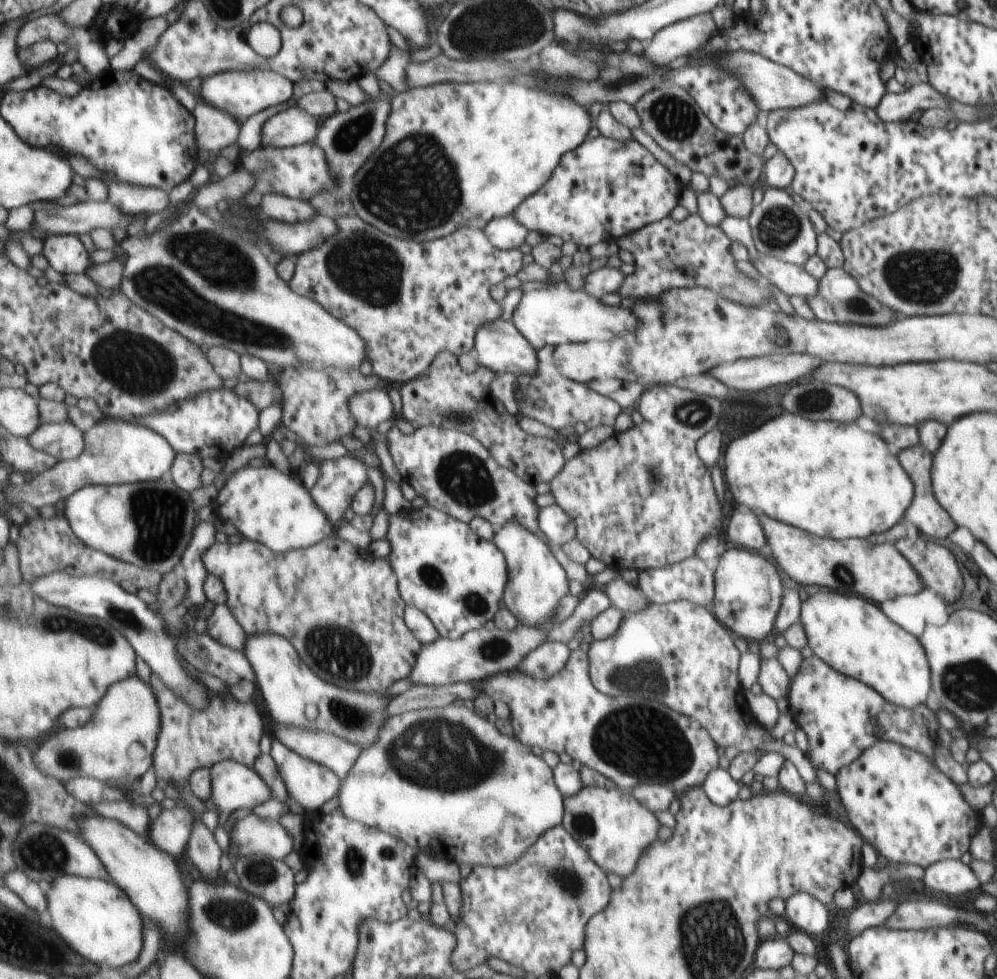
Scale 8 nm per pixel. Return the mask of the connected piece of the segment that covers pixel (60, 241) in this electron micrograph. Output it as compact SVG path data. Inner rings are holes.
M76 234L49 236L43 241L43 254L59 274L81 274L89 267L89 254Z

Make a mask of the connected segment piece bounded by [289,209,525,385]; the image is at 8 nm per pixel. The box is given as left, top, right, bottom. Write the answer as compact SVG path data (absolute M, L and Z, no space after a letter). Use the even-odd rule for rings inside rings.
M353 209L334 219L339 226L335 236L297 256L295 274L289 286L297 294L321 303L335 318L349 321L365 341L372 372L391 384L400 385L427 373L433 358L440 353L457 357L472 352L476 330L499 316L499 304L489 296L489 288L503 282L507 276L515 276L525 266L525 254L521 250L499 250L488 241L483 229L475 227L463 226L449 236L415 242L386 235L363 222ZM475 280L483 282L481 296L475 288L471 292Z

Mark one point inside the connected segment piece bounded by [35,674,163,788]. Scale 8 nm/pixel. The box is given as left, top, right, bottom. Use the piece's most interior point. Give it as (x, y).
(118, 746)

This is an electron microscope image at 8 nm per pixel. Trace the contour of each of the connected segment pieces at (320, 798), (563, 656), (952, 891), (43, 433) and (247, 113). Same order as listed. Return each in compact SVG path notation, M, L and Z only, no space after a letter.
M279 740L272 741L270 753L273 756L273 760L277 762L281 778L283 778L283 782L285 782L285 786L287 786L287 790L289 791L288 796L291 800L299 802L303 808L306 808L307 812L310 810L321 810L327 802L331 802L337 794L340 794L340 790L342 789L341 780L339 780L339 776L333 770L329 770L329 768L314 760L299 756L297 752L289 750Z
M547 640L516 666L517 672L531 676L531 678L535 678L535 681L545 680L563 668L569 654L570 650L563 642Z
M959 859L941 860L927 866L923 869L921 880L931 892L945 896L961 896L980 886L973 870Z
M45 423L29 436L37 450L48 451L59 461L79 458L85 452L85 431L71 423Z
M258 69L253 71L227 71L215 76L203 78L199 90L201 101L213 104L215 108L234 116L241 123L263 110L282 106L291 100L295 86L290 78L277 71Z

